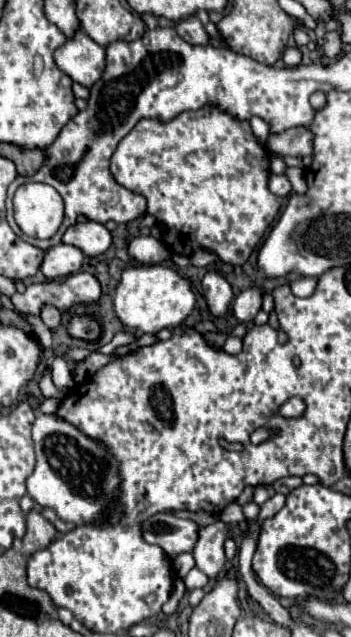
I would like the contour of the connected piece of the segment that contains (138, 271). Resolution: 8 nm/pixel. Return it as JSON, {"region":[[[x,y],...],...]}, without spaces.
{"region":[[[138,265],[128,267],[122,273],[122,279],[114,295],[114,313],[122,325],[138,329],[142,333],[156,333],[160,329],[174,329],[190,315],[194,309],[194,293],[184,277],[174,269],[164,265]]]}

